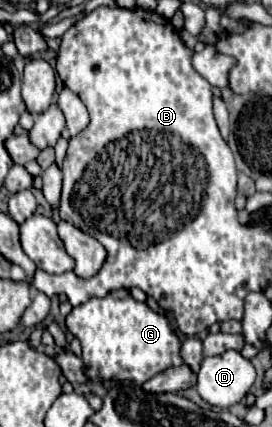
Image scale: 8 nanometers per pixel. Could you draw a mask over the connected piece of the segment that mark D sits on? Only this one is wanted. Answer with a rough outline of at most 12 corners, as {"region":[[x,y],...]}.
{"region":[[239,351],[203,359],[197,391],[231,407],[247,395],[255,369]]}

